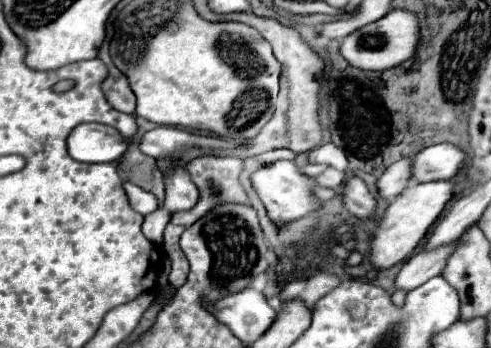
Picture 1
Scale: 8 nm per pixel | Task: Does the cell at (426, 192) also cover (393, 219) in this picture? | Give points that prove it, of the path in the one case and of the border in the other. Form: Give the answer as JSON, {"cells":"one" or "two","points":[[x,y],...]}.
{"cells":"one","points":[[410,208]]}

